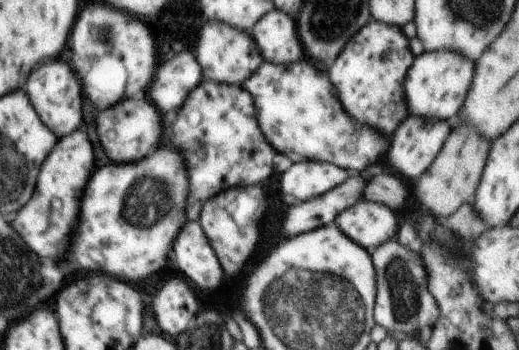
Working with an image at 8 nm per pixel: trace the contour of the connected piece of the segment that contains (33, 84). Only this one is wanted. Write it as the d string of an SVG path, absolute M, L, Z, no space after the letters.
M46 63L40 69L36 69L24 91L30 97L30 103L34 106L40 119L57 135L58 139L65 138L74 130L78 130L82 123L82 92L83 87L74 71L68 63Z

